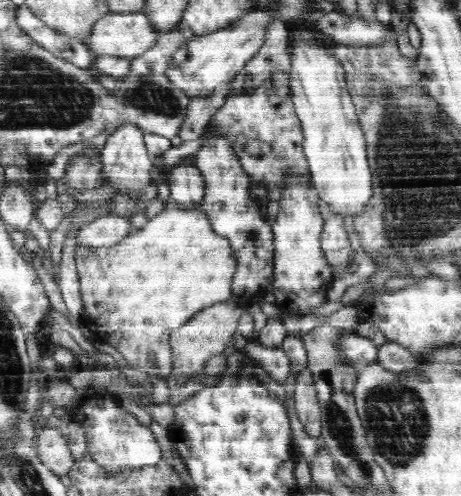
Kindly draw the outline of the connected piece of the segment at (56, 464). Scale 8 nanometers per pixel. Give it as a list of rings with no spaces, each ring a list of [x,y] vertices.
[[[46,425],[36,438],[35,448],[39,460],[55,475],[68,475],[73,469],[74,456],[70,452],[66,438],[57,427]]]

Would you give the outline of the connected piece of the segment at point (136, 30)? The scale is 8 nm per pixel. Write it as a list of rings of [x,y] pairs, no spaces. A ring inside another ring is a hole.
[[[110,11],[94,23],[86,46],[96,56],[134,59],[152,49],[159,37],[144,11]]]

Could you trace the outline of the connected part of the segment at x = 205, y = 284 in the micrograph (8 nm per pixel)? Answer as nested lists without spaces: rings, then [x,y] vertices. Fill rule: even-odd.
[[[174,204],[165,207],[141,229],[130,232],[113,246],[77,246],[75,261],[85,310],[79,324],[92,331],[96,339],[116,348],[131,368],[166,379],[172,370],[170,333],[201,310],[230,301],[236,262],[231,251],[230,241],[214,232],[201,204],[193,209],[182,209]]]

